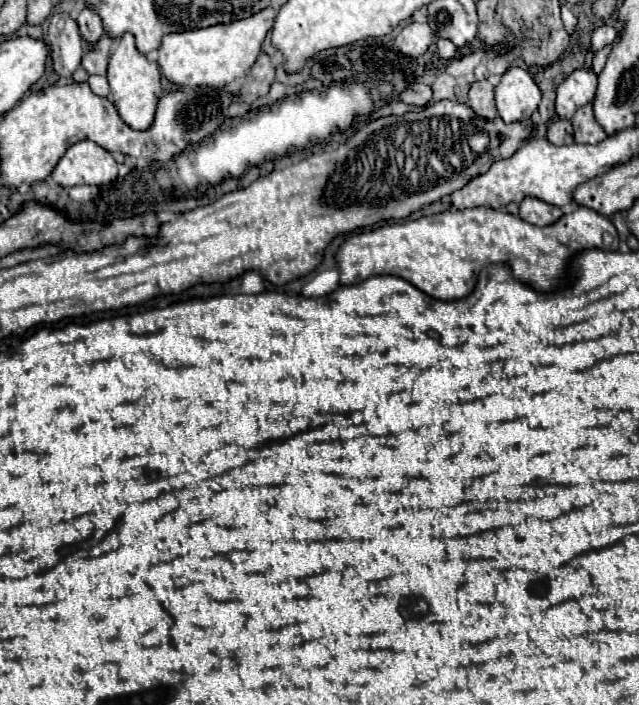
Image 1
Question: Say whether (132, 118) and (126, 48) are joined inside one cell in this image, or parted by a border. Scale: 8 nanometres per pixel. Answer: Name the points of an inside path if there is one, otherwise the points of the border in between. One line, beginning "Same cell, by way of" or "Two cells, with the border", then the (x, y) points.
Same cell, by way of (135, 83)

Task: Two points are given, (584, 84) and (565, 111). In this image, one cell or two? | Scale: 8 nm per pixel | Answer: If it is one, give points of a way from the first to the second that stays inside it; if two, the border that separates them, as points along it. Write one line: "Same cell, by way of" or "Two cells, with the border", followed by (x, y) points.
Same cell, by way of (563, 97), (569, 110)

